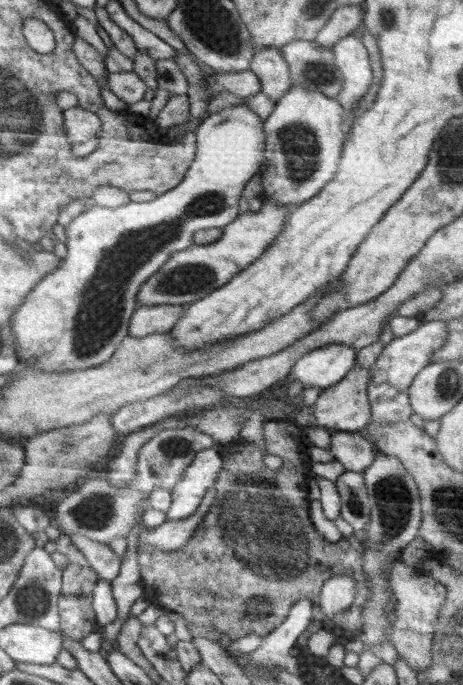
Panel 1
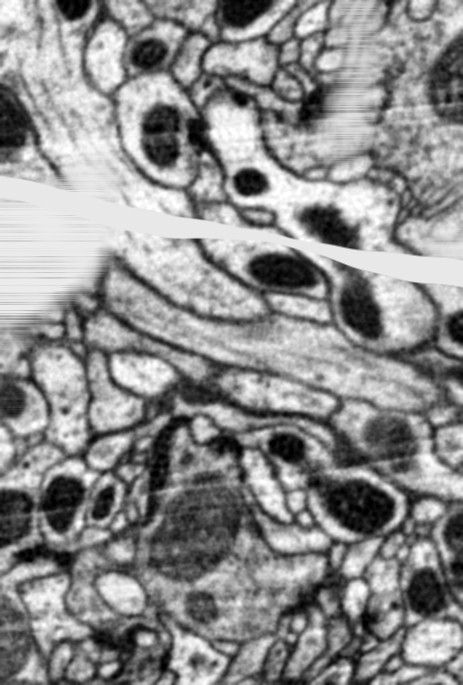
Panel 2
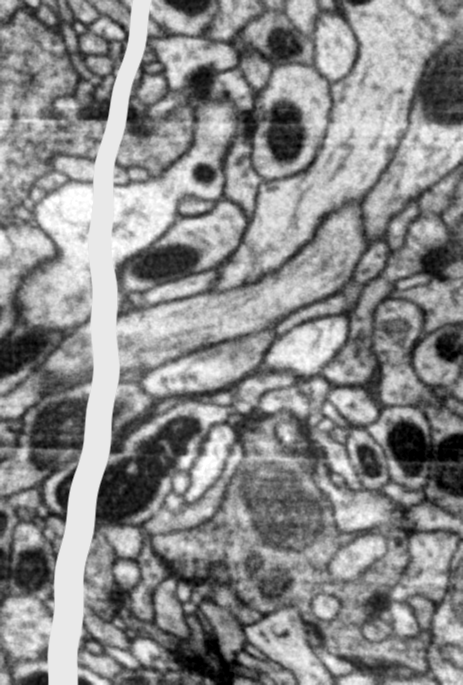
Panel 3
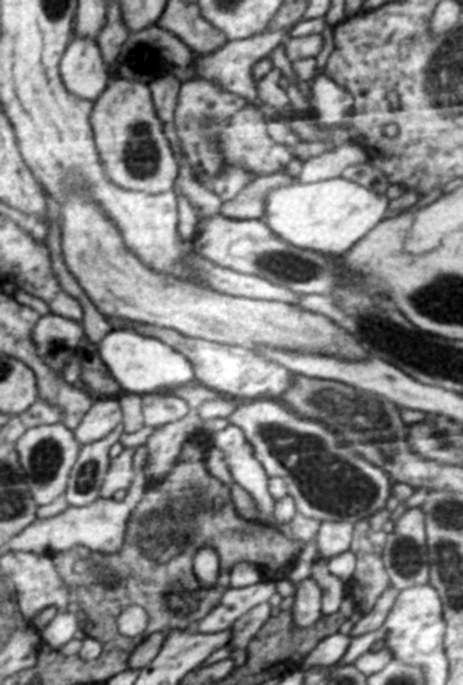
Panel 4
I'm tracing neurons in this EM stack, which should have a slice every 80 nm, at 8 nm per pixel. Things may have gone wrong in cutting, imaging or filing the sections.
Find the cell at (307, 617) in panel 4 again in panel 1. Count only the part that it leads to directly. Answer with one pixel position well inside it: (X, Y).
(162, 656)

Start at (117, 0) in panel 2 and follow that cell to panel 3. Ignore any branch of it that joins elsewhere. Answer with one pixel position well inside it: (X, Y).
(302, 8)

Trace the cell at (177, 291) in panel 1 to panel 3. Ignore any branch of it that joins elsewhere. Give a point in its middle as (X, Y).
(193, 244)

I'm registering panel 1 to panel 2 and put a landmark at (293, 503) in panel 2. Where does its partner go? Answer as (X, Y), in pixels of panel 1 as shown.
(166, 504)

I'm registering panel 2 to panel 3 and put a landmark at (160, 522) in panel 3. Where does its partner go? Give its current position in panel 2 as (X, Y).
(318, 544)

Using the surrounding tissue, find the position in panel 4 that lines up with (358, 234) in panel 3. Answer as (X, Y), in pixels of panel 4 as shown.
(78, 251)

